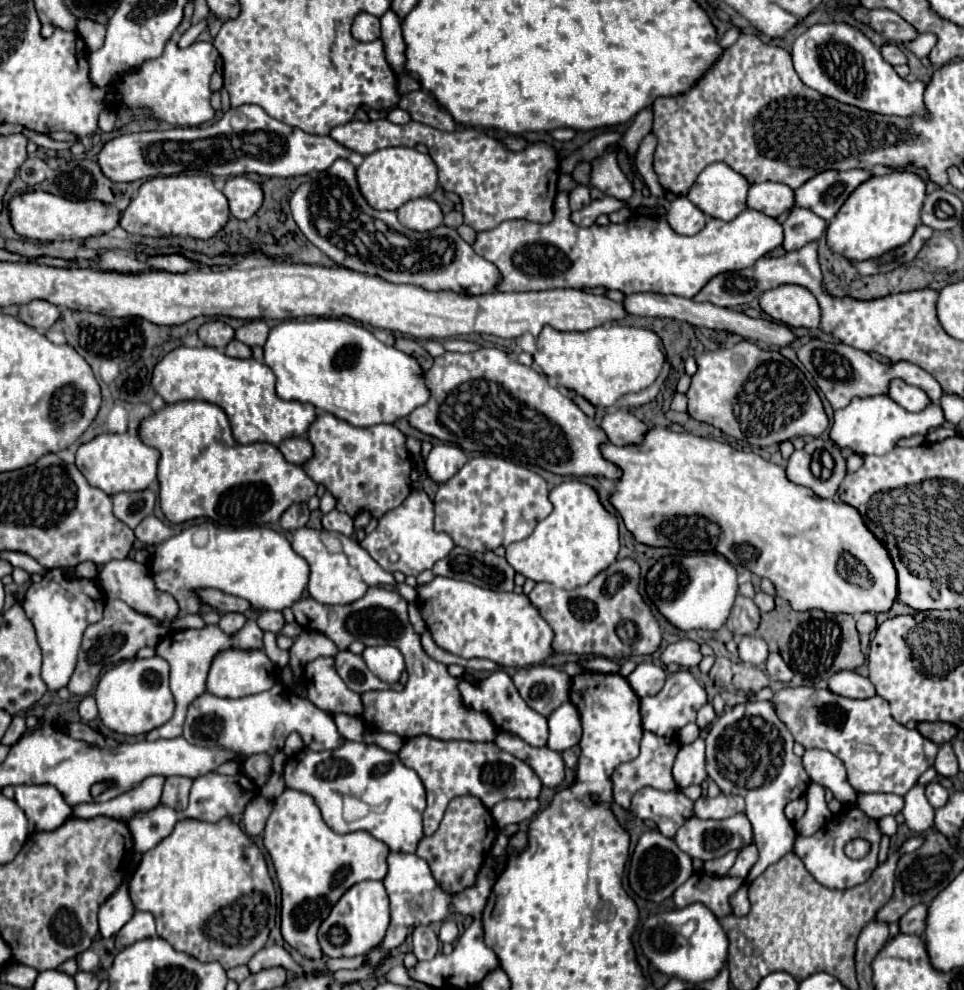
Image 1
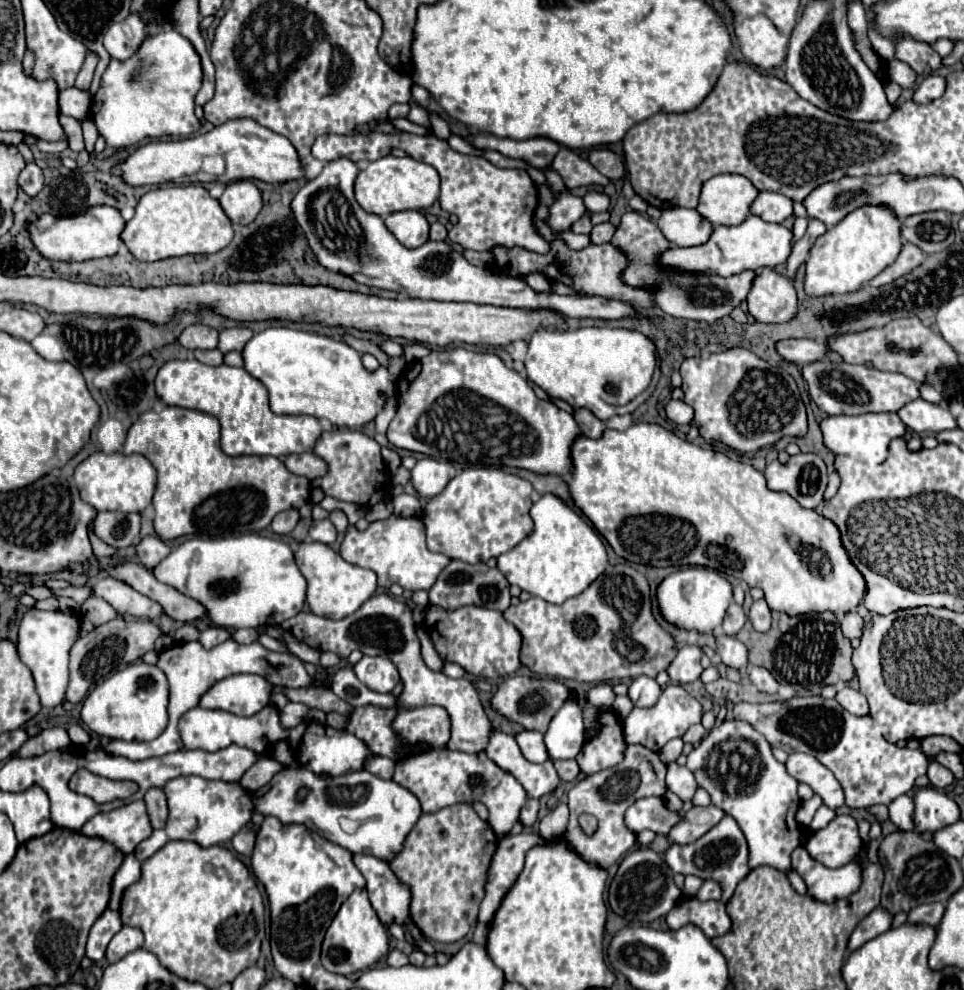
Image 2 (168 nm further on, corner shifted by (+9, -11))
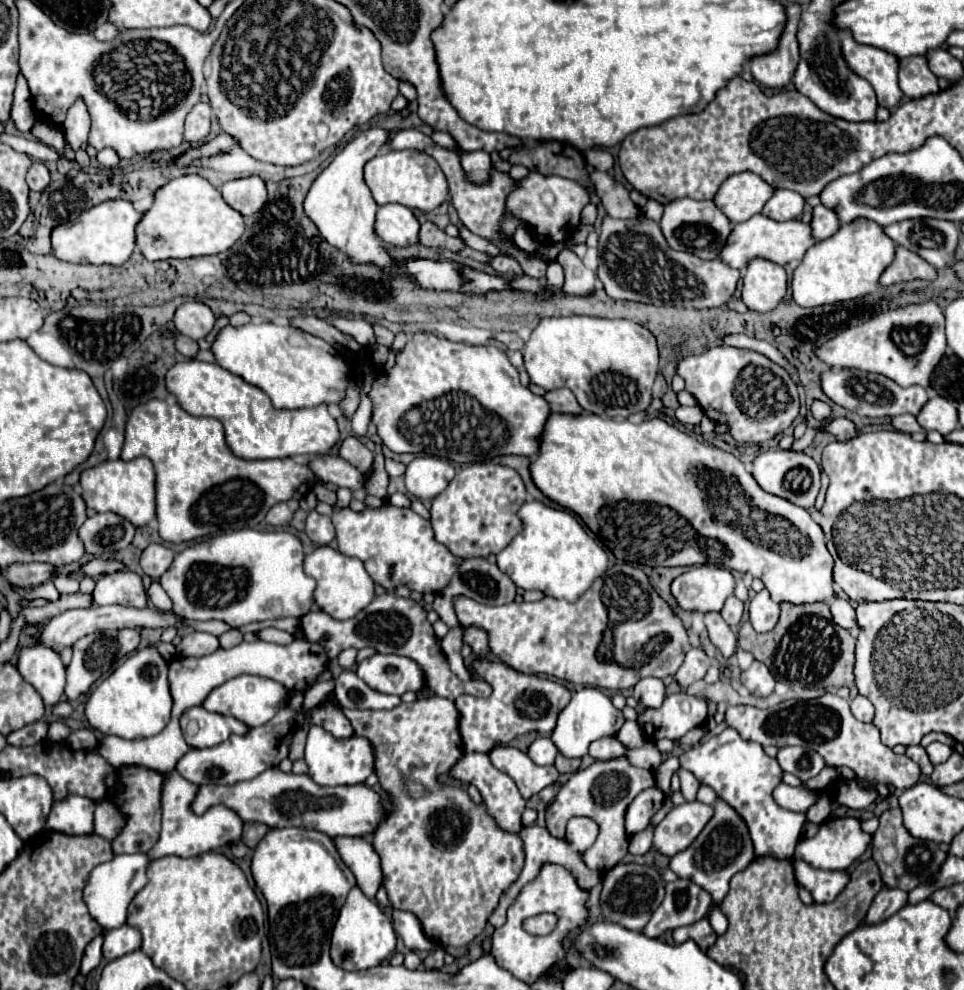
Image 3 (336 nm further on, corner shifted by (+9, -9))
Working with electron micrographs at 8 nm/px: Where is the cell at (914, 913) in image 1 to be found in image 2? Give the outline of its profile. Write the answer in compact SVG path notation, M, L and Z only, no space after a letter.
M929 903L929 905L919 905L909 911L907 923L911 925L927 925L927 927L937 927L941 921L945 905L943 903Z

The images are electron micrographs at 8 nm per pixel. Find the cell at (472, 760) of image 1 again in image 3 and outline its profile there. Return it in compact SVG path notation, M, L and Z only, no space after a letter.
M465 753L461 757L461 761L457 761L457 765L451 769L451 775L461 781L473 783L481 791L483 803L487 805L487 809L495 817L495 821L501 825L501 829L505 829L505 831L521 831L523 829L521 815L525 811L525 799L521 797L513 779L509 775L501 773L499 769L495 769L485 753Z

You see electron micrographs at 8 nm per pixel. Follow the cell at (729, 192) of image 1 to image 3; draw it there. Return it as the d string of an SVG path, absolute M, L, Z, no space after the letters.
M745 171L729 177L721 185L715 201L731 223L741 223L761 213L763 205L773 193L775 189L767 181L763 181L755 173Z

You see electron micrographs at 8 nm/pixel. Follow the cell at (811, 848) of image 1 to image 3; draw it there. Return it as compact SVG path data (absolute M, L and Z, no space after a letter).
M793 861L795 877L801 887L805 887L815 903L829 903L841 893L841 889L849 883L849 875L845 871L823 871L813 869L803 861Z

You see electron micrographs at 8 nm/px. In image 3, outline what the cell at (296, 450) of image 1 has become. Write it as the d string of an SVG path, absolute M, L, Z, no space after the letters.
M311 455L309 467L321 481L335 483L337 487L347 487L351 491L365 487L367 481L365 473L337 455Z

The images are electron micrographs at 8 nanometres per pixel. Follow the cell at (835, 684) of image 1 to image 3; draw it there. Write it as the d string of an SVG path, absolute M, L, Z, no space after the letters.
M857 695L853 701L851 701L851 713L859 719L859 721L865 721L865 723L871 723L873 721L873 705L867 697L863 695Z

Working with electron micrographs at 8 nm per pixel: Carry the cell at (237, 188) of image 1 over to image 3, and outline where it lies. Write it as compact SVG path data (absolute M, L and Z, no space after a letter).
M257 175L227 181L221 187L221 193L223 193L223 199L245 217L257 213L267 201L265 181Z

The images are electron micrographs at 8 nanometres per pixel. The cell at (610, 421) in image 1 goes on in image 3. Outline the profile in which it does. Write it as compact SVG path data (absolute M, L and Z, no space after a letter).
M553 389L543 395L543 399L549 403L549 409L553 413L581 413L581 405L577 405L577 399L569 389Z

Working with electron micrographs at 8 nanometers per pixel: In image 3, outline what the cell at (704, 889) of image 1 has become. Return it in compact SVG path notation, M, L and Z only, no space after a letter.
M705 917L701 921L697 921L697 925L687 925L687 927L675 929L673 931L673 939L677 943L685 943L685 941L691 939L691 941L695 941L699 945L701 951L707 951L715 943L717 935L713 933L713 929L711 929L711 925L709 925L709 921Z

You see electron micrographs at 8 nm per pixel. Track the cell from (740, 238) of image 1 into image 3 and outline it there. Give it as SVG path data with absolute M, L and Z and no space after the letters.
M753 215L751 219L743 221L743 223L737 223L733 227L733 237L729 237L725 249L721 251L721 261L725 261L729 267L735 267L735 269L745 269L745 265L753 259L753 257L763 257L763 259L769 259L777 265L787 265L789 261L797 259L801 261L805 251L817 243L813 239L813 231L811 231L811 225L809 223L803 223L799 219L793 219L793 221L785 221L785 223L779 223L779 221L773 221L765 215Z

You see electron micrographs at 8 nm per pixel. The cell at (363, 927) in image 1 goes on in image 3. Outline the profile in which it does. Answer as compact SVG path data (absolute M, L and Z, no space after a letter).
M353 887L347 895L345 905L341 907L339 919L333 929L333 937L331 937L333 963L345 971L369 969L369 967L379 965L387 957L391 957L395 951L395 943L397 943L397 937L395 937L389 917L379 909L375 901L365 897L359 887Z

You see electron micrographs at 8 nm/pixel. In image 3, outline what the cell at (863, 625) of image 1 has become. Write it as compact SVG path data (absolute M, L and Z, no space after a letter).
M835 597L835 599L829 603L829 609L831 609L833 621L835 621L837 625L841 625L843 629L855 629L855 627L857 627L855 607L853 607L847 599Z

